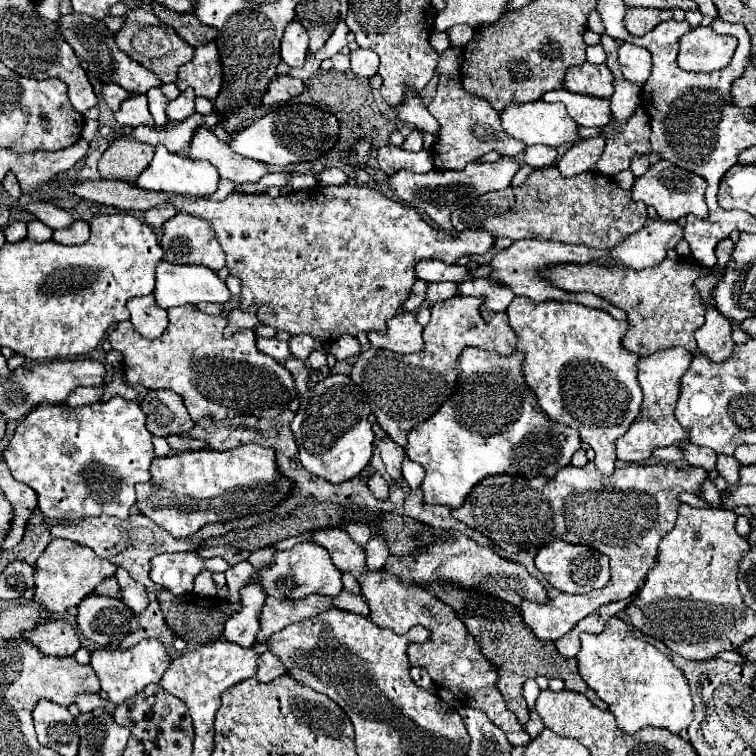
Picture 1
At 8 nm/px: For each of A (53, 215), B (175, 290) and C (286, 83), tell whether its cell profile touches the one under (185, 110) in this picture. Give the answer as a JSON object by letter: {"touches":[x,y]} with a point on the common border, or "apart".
{"A":"apart","B":"apart","C":"apart"}

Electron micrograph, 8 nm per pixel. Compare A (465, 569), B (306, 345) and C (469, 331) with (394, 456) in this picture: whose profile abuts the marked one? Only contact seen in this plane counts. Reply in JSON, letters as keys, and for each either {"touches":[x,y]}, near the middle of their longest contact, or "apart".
{"A":"apart","B":"apart","C":{"touches":[395,441]}}

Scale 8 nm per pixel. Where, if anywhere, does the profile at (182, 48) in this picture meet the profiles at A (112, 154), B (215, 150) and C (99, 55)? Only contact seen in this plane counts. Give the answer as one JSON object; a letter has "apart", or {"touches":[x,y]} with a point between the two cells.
{"A":"apart","B":"apart","C":{"touches":[134,60]}}

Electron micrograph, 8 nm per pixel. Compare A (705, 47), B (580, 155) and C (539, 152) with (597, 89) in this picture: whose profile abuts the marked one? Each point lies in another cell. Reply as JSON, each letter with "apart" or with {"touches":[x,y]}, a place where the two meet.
{"A":"apart","B":"apart","C":"apart"}

